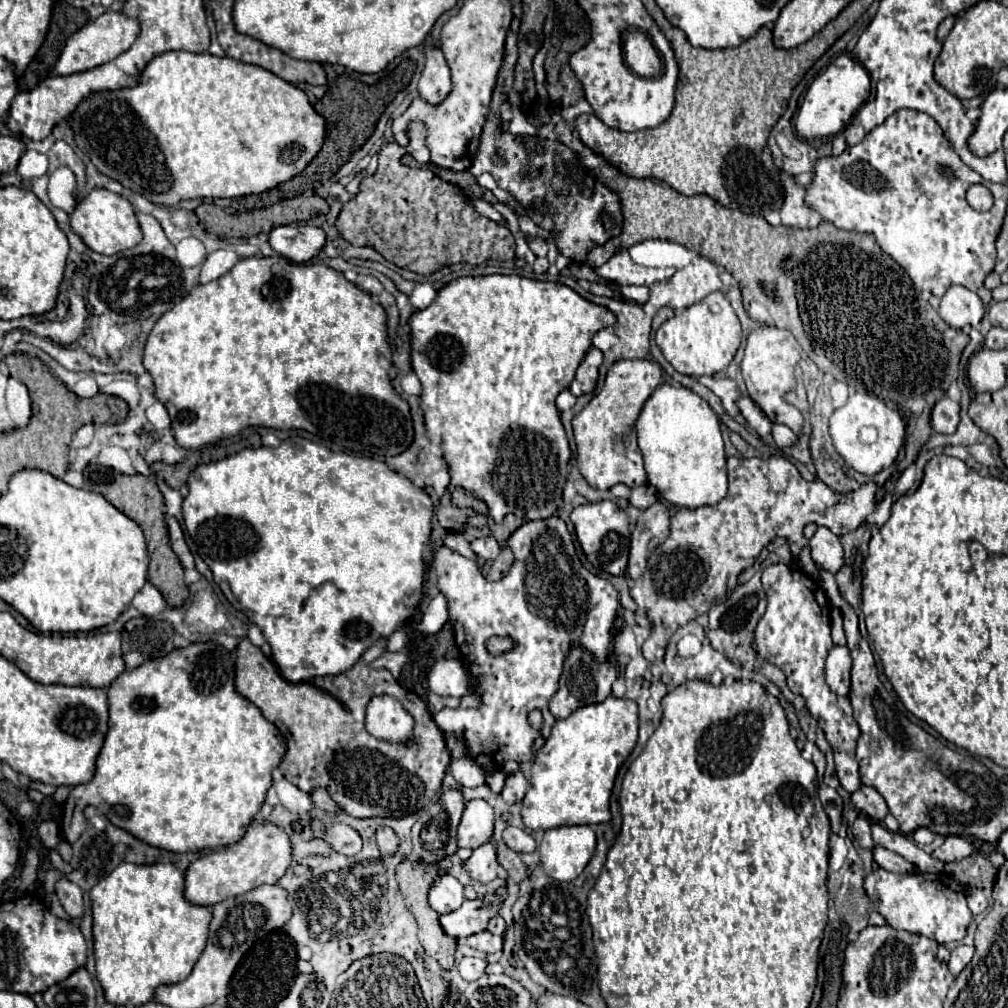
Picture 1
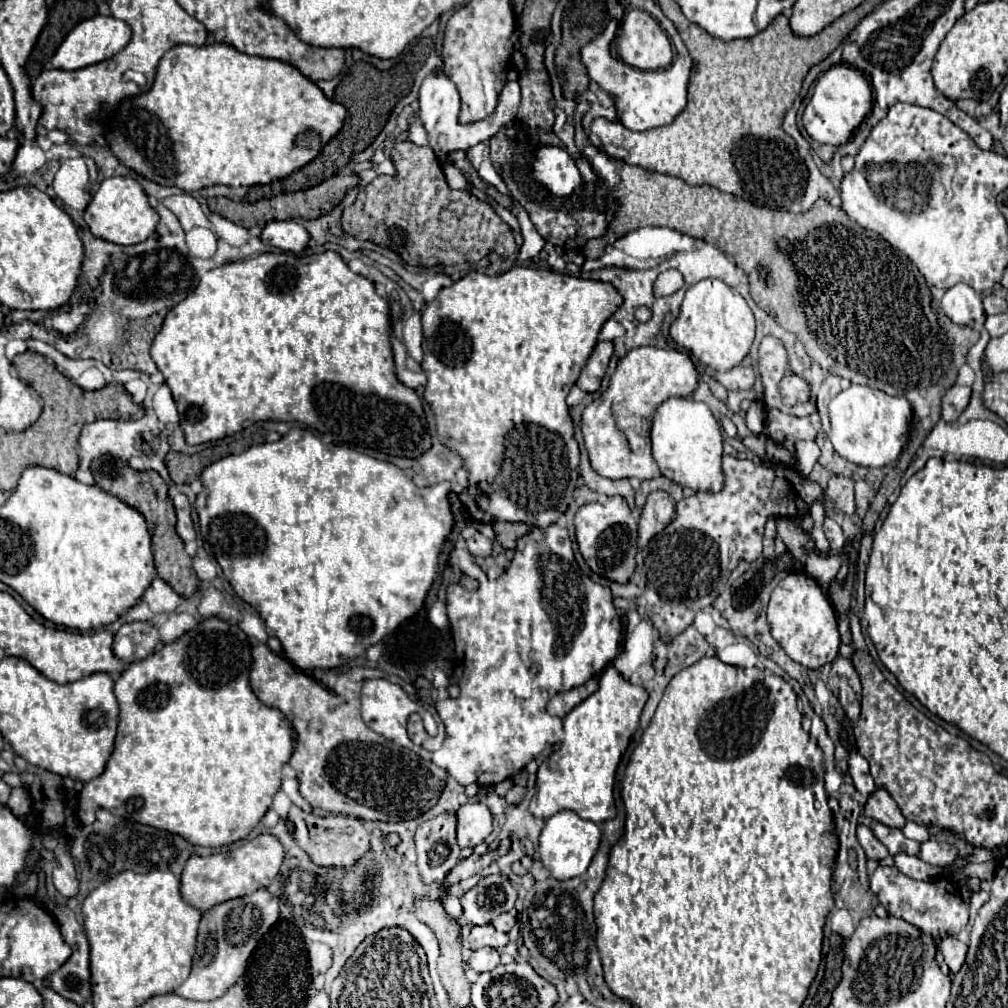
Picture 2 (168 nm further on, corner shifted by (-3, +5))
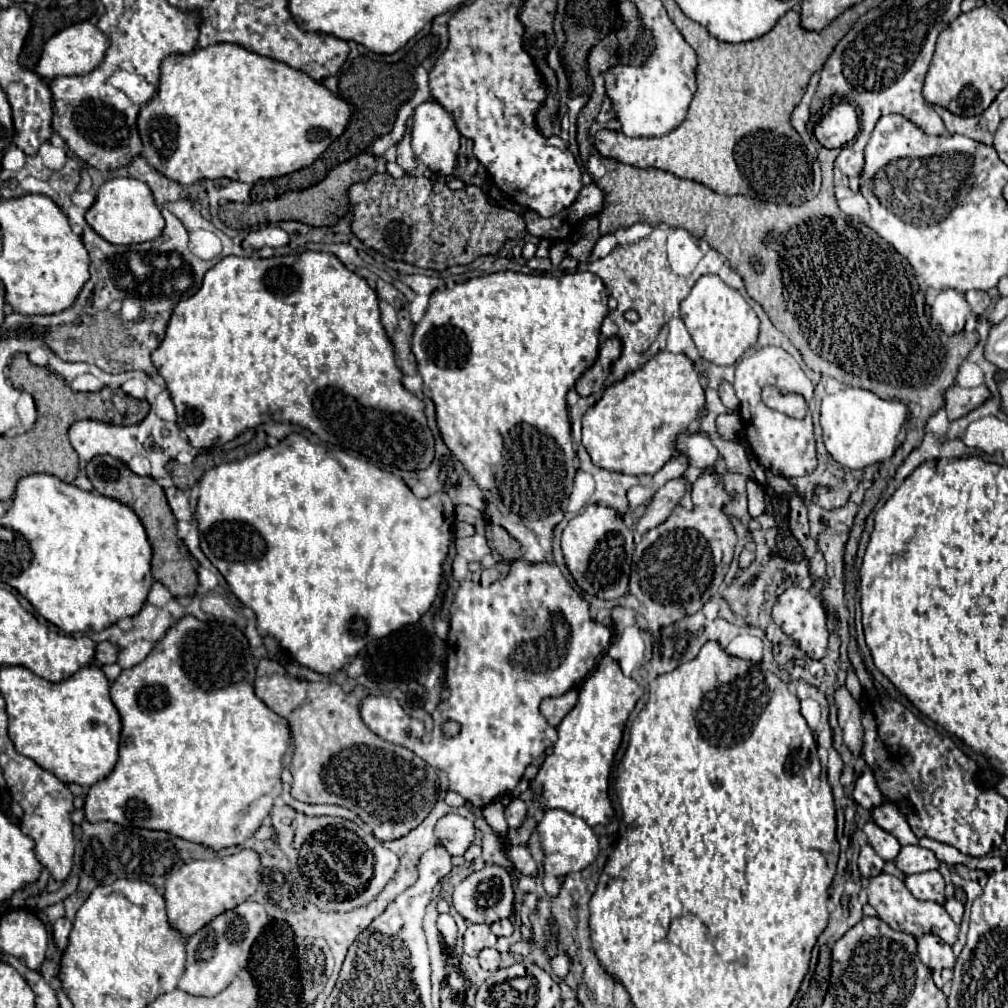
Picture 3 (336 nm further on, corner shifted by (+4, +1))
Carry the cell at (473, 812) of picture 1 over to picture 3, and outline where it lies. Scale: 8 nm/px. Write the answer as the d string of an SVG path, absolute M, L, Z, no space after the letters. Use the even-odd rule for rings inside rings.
M446 814L436 824L436 838L452 856L464 856L476 838L476 828L460 814Z

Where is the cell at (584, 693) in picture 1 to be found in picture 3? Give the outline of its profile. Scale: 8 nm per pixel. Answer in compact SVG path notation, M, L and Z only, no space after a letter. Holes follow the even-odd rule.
M570 690L558 698L544 698L540 704L540 712L552 726L558 726L560 720L574 708L576 702L578 702L578 690Z

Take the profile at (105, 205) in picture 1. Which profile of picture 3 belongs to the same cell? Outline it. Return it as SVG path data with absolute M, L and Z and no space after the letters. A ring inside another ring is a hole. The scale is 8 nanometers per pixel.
M112 178L98 188L94 204L86 212L86 222L110 244L138 244L158 238L164 228L164 218L154 204L146 182L136 178Z

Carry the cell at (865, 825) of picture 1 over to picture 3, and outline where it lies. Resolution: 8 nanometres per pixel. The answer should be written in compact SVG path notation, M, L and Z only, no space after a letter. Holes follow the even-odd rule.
M870 844L862 846L860 850L860 858L858 858L858 866L860 866L860 874L866 878L872 878L874 874L880 874L884 868L884 860L874 852L874 848Z

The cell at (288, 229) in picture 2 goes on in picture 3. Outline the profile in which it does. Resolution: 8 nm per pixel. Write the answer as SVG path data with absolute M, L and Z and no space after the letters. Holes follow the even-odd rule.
M266 226L266 228L260 228L260 230L256 230L256 232L250 232L250 234L244 238L242 246L246 248L246 244L248 244L250 248L260 250L260 248L264 248L264 246L282 248L282 246L286 246L288 242L290 242L290 238L288 238L288 234L286 234L280 226Z

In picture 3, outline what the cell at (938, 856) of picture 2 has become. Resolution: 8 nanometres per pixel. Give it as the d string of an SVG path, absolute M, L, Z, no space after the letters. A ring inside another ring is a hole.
M904 846L896 858L896 866L904 874L918 874L926 870L938 870L940 862L934 856L934 852L922 848L922 846Z

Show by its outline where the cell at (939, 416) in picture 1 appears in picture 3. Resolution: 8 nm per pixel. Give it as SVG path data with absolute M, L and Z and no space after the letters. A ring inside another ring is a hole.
M950 386L944 394L944 410L948 414L948 420L956 420L966 416L970 410L974 410L976 406L980 406L986 398L990 396L988 388L976 386L976 388L960 388L960 386Z

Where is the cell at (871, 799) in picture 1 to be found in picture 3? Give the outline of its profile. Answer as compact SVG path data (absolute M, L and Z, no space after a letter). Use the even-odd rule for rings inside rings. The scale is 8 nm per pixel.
M884 802L876 808L872 808L872 820L884 828L886 832L890 832L902 846L908 844L918 844L918 838L914 836L914 832L910 830L904 814L898 810L896 804L892 802Z

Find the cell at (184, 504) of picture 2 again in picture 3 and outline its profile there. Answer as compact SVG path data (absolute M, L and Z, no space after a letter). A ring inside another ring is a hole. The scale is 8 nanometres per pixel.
M168 488L166 490L166 498L168 498L168 504L176 516L178 522L190 522L192 520L192 512L190 512L190 504L188 504L188 496L178 490L178 488Z

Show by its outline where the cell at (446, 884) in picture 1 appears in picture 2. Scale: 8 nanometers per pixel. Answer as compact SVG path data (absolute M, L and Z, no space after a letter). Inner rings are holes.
M447 896L445 902L443 902L443 908L445 908L445 912L447 912L451 918L455 918L455 920L459 920L461 914L463 914L461 902L459 902L459 898L455 898L455 896Z

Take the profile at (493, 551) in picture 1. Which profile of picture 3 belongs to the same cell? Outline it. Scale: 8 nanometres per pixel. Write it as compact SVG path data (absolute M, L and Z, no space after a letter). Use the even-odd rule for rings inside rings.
M474 534L474 536L468 536L468 538L458 538L456 540L456 552L466 558L468 562L480 562L488 552L488 542L484 536L480 534Z

